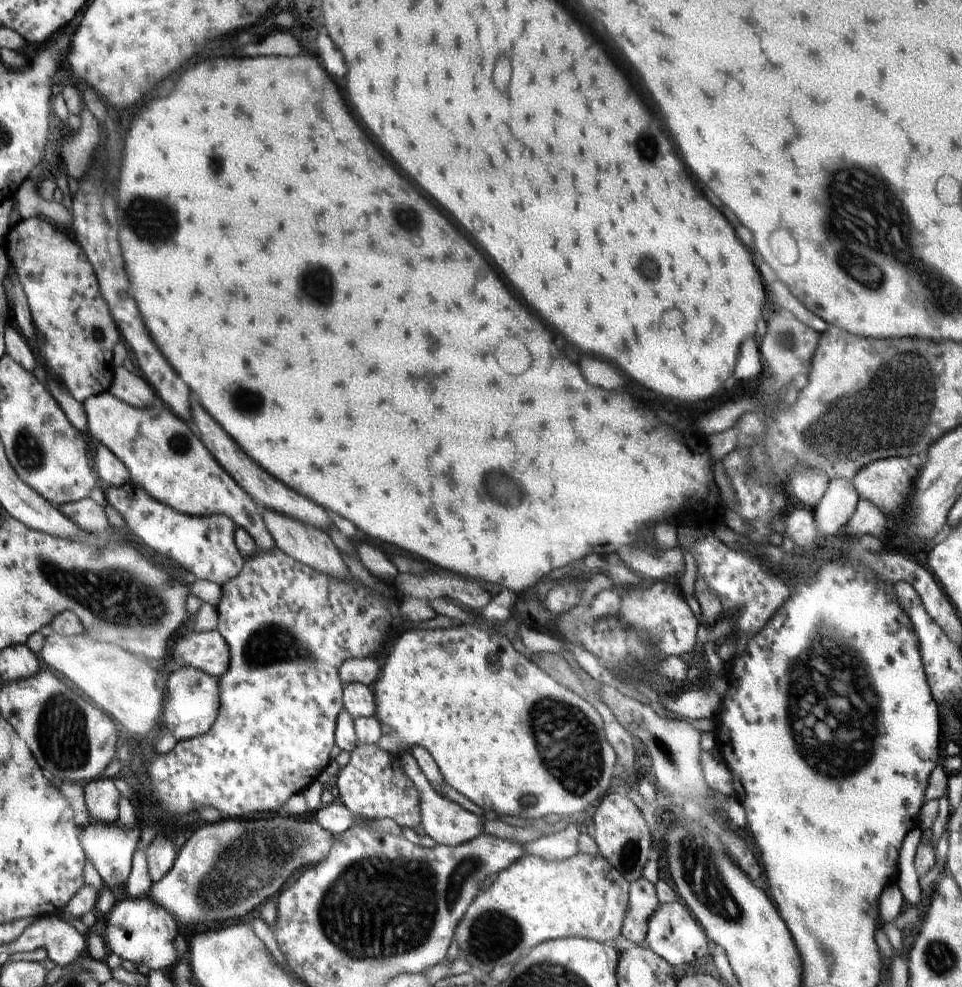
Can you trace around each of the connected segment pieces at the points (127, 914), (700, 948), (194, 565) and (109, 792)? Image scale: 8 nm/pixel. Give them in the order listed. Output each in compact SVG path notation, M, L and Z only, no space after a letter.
M146 896L118 901L107 915L104 937L109 950L114 954L123 960L132 960L136 965L144 964L150 970L166 970L168 966L174 967L177 964L179 956L174 942L179 935L179 923L170 912L152 902L152 898Z
M678 901L670 902L670 904L660 903L647 924L646 941L649 949L664 958L672 967L680 966L680 964L692 964L711 954L706 938L702 925L692 918L690 912Z
M126 482L118 488L109 486L104 490L105 498L111 506L116 508L126 526L154 552L162 553L162 556L174 560L192 572L198 579L212 581L222 586L228 580L232 580L244 566L245 557L241 554L234 540L234 524L228 516L190 516L176 512L174 508L154 500L148 492Z
M100 778L83 784L85 803L91 819L102 824L114 824L118 818L120 793L113 779Z

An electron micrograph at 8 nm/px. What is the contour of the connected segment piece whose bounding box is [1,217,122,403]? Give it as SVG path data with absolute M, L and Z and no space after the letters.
M32 217L9 228L1 246L5 249L9 264L15 266L18 280L24 288L32 320L44 342L38 344L46 370L54 371L65 382L72 396L83 403L86 398L106 392L112 384L112 348L122 341L121 332L102 296L93 266L81 246L63 232L63 228L43 217Z

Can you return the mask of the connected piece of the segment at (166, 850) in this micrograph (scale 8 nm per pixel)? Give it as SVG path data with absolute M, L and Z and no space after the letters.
M156 836L145 850L147 868L152 882L160 882L174 866L176 850L173 841Z

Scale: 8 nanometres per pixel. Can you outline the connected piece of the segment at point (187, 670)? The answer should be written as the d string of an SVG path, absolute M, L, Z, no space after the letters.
M182 666L180 670L170 673L166 684L162 718L171 735L181 741L206 734L212 728L220 708L219 678L190 666Z

